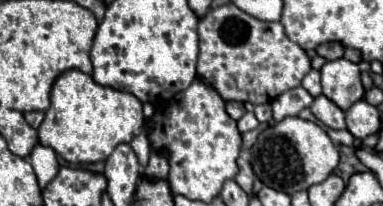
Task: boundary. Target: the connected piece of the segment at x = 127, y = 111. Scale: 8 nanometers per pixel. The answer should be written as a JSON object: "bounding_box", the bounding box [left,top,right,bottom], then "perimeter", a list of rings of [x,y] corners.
{"bounding_box":[38,69,144,163],"perimeter":[[[70,69],[64,71],[50,93],[50,107],[38,127],[40,143],[52,147],[68,163],[106,161],[120,143],[130,143],[144,129],[142,103],[126,91],[98,85],[90,75]]]}

